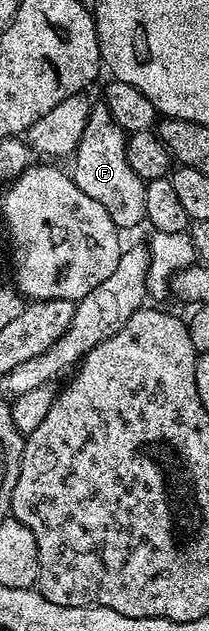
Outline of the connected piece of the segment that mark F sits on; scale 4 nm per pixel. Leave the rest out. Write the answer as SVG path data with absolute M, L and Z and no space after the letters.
M96 103L89 114L89 123L81 134L81 142L73 154L75 165L69 168L69 175L76 186L98 205L102 205L120 230L135 228L145 220L147 186L141 178L137 178L137 174L133 174L133 168L129 166L127 137L128 133L121 126L117 126L117 122L113 122L113 114L109 114L107 105Z

